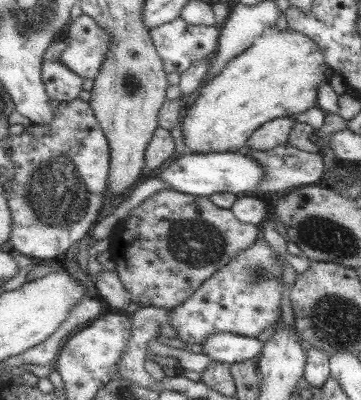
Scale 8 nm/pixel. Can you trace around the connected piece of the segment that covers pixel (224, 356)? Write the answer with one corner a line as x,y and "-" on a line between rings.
216,333
204,341
202,354
214,362
228,365
238,364
242,361
252,361
260,356
265,345
254,337
242,337
235,333

